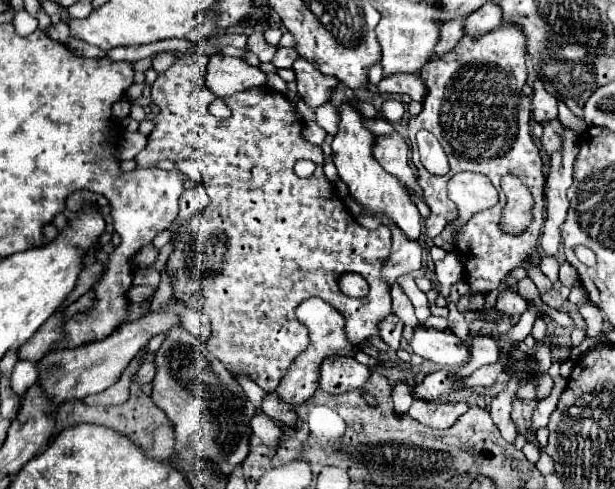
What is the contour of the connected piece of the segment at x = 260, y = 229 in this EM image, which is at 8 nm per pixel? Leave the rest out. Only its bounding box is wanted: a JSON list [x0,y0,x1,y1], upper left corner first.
[136,54,392,392]

